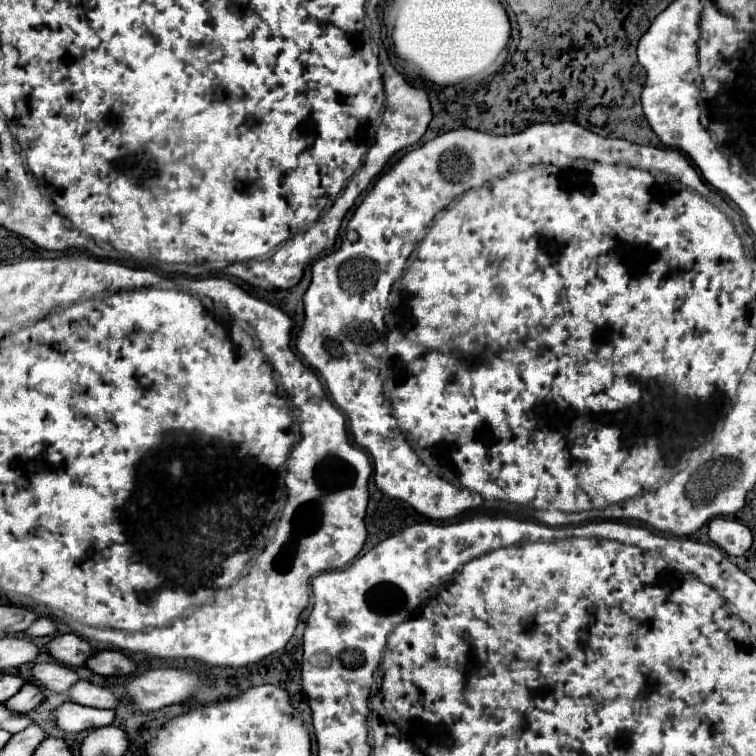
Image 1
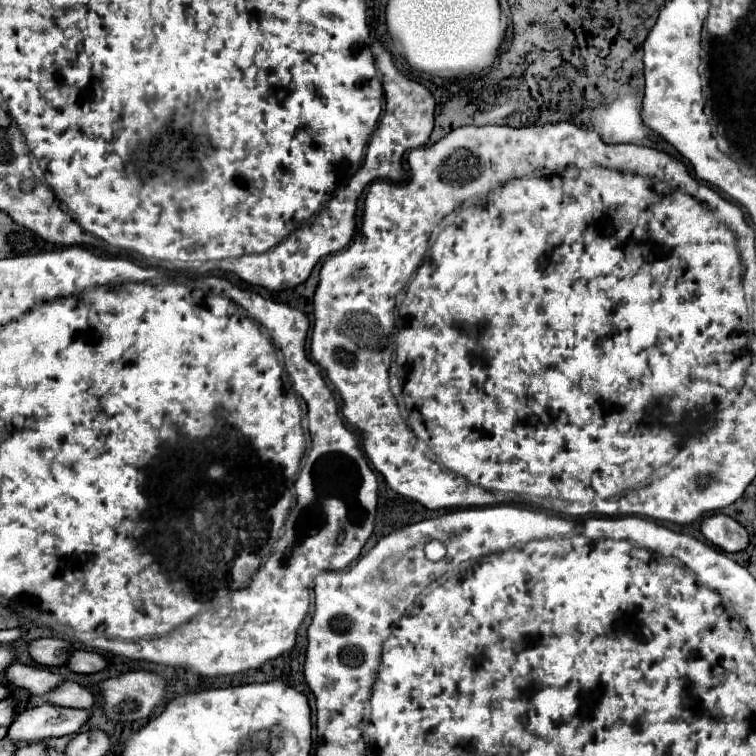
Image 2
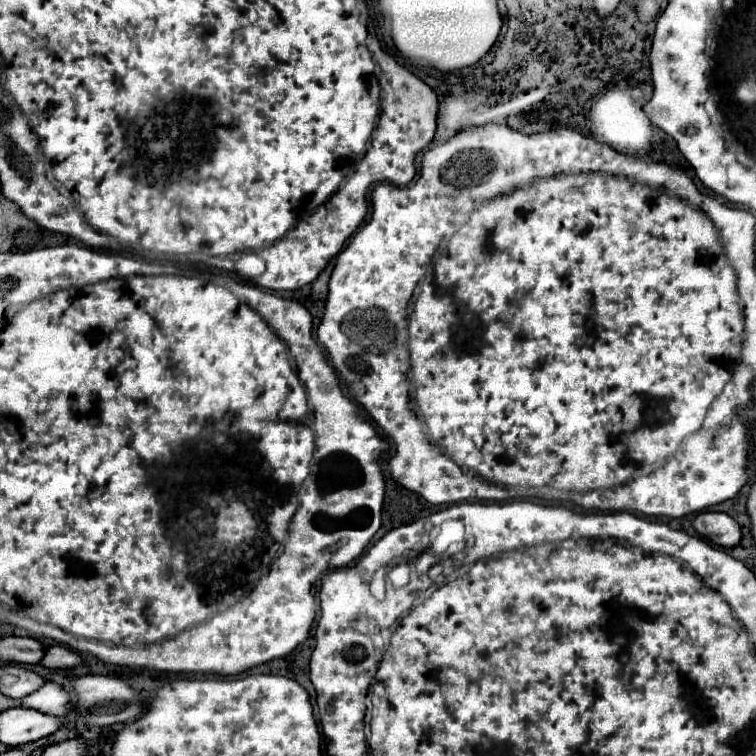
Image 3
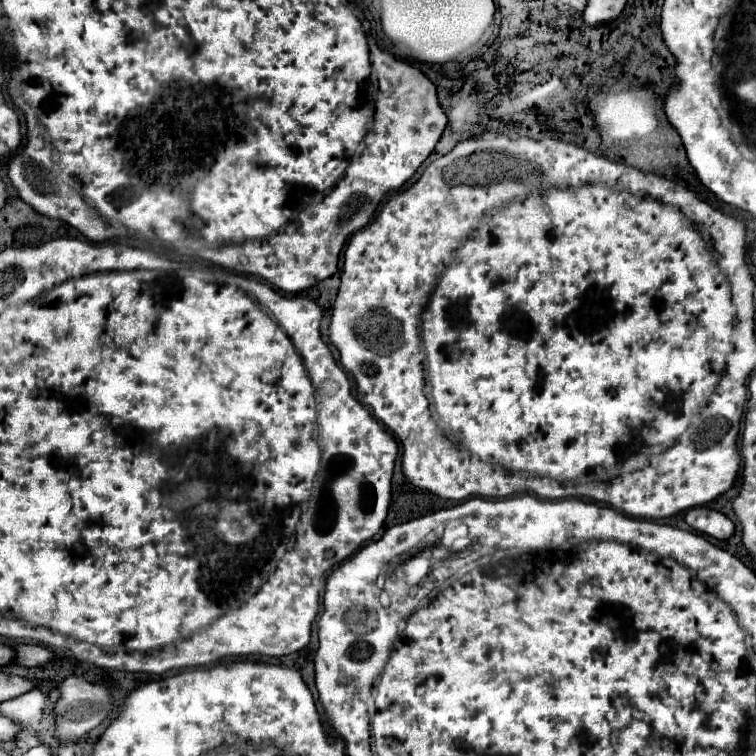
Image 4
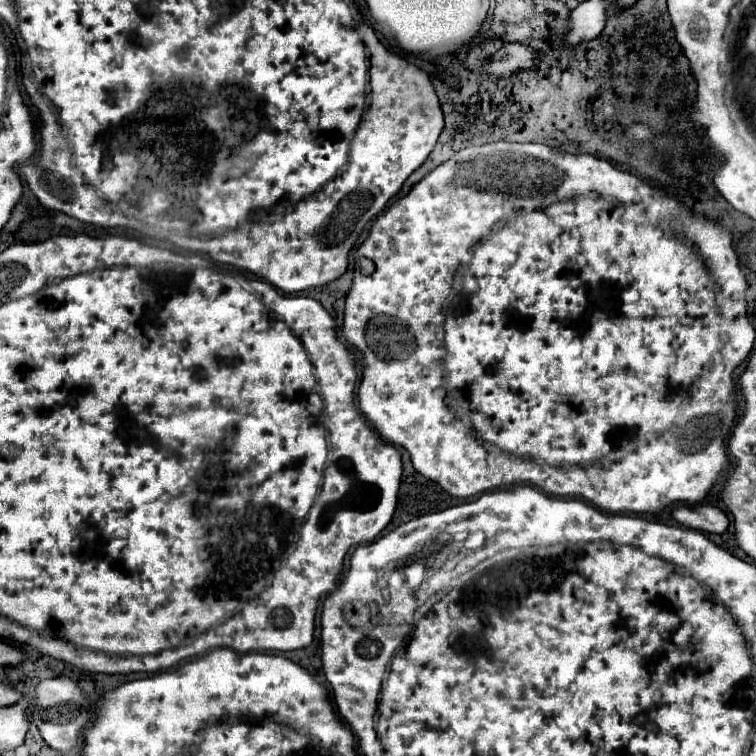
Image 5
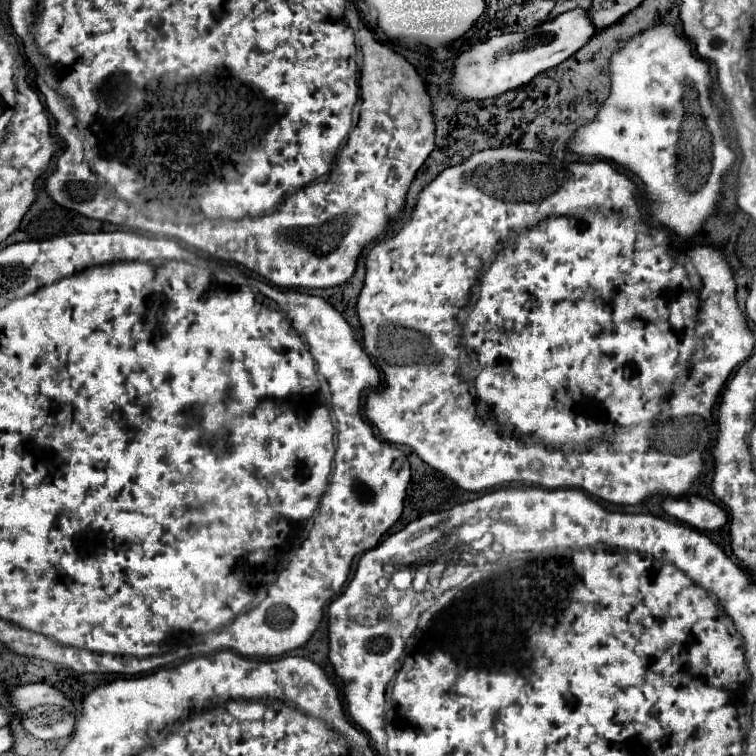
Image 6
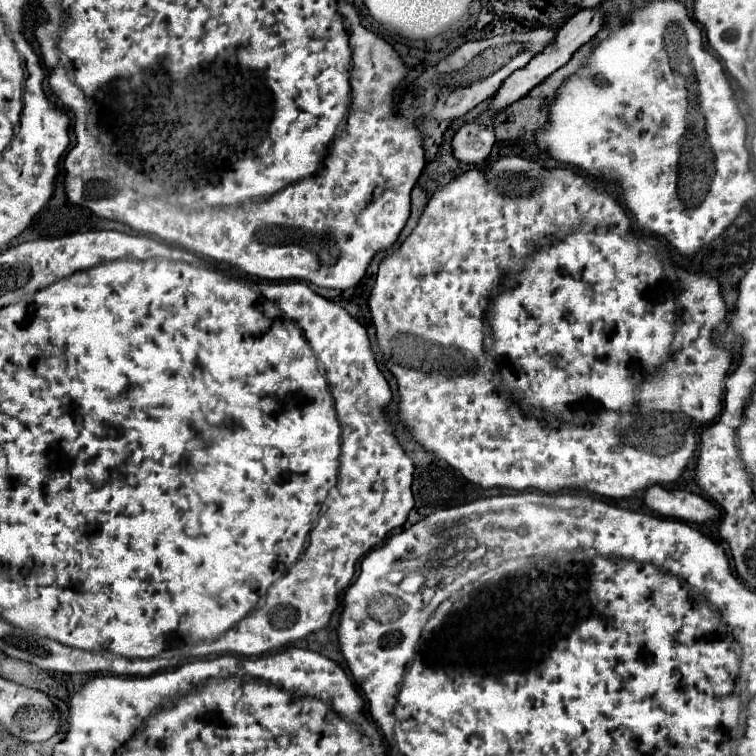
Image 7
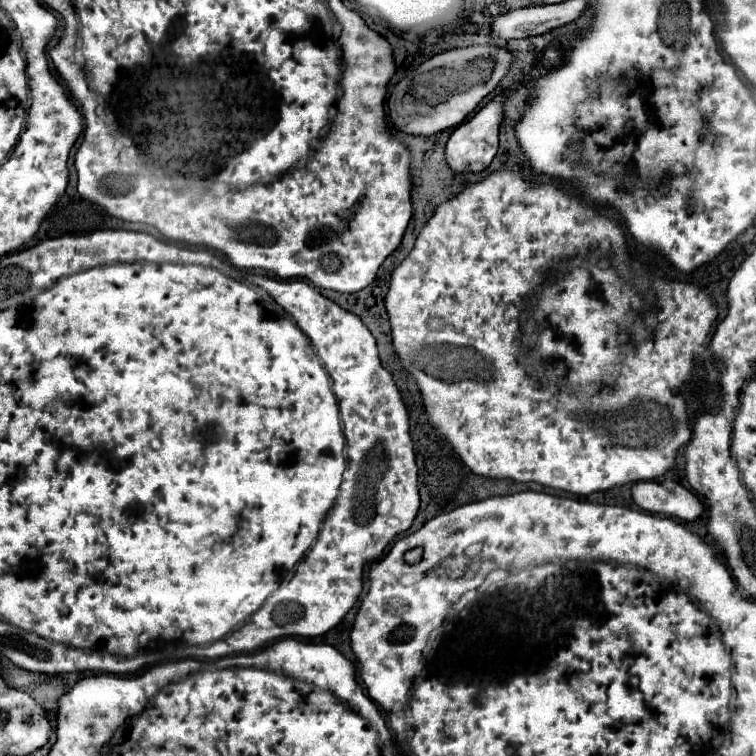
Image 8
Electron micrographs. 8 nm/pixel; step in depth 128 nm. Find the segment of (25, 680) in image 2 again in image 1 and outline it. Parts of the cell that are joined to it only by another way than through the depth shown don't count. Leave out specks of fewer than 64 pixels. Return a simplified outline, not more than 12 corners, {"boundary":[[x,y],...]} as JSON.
{"boundary":[[58,662],[36,664],[32,684],[68,692],[78,674]]}

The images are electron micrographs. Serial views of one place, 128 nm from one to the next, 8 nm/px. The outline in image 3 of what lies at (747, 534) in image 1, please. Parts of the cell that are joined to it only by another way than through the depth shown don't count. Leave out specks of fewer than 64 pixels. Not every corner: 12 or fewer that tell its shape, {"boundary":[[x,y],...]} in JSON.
{"boundary":[[702,512],[692,526],[716,546],[742,538],[738,522],[724,512]]}

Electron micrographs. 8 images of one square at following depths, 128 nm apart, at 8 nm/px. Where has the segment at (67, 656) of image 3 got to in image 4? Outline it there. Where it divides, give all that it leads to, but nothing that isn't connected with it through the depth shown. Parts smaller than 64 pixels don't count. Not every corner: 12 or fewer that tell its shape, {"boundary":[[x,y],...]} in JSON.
{"boundary":[[18,644],[14,664],[48,664],[54,654],[42,646]]}

